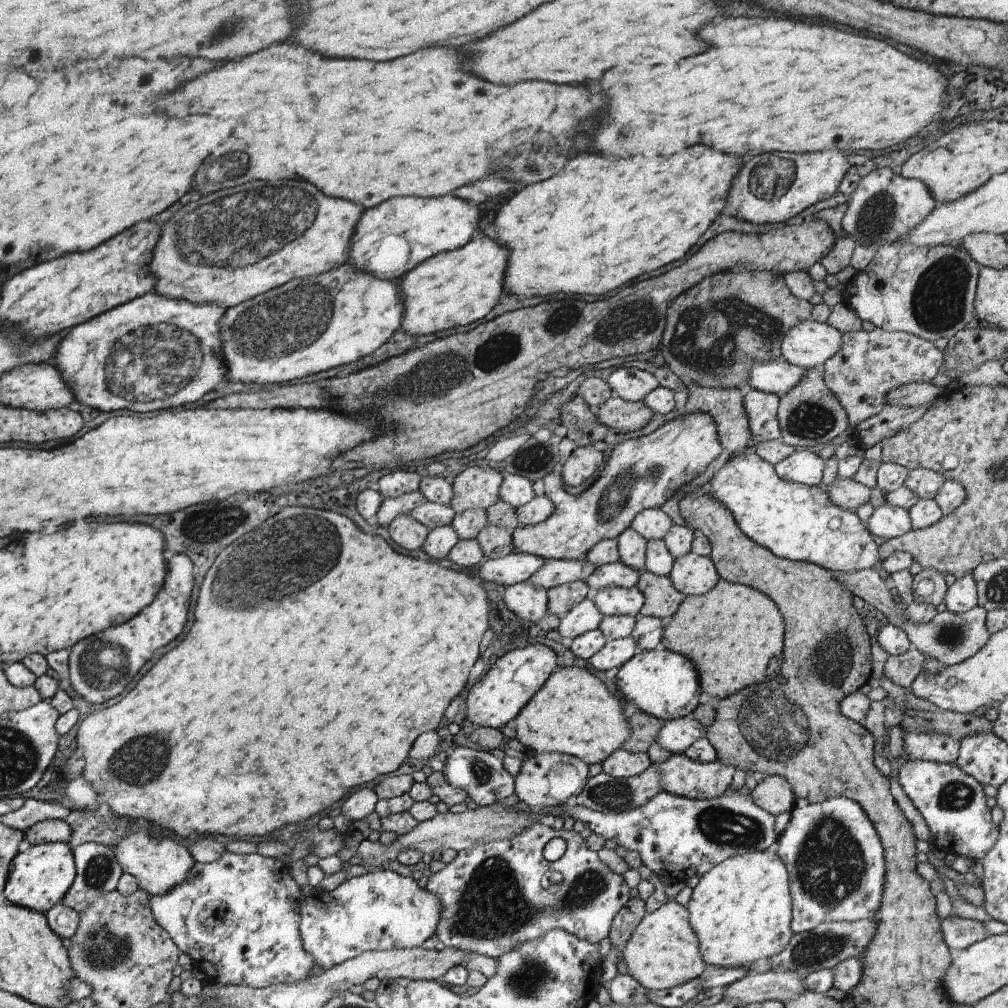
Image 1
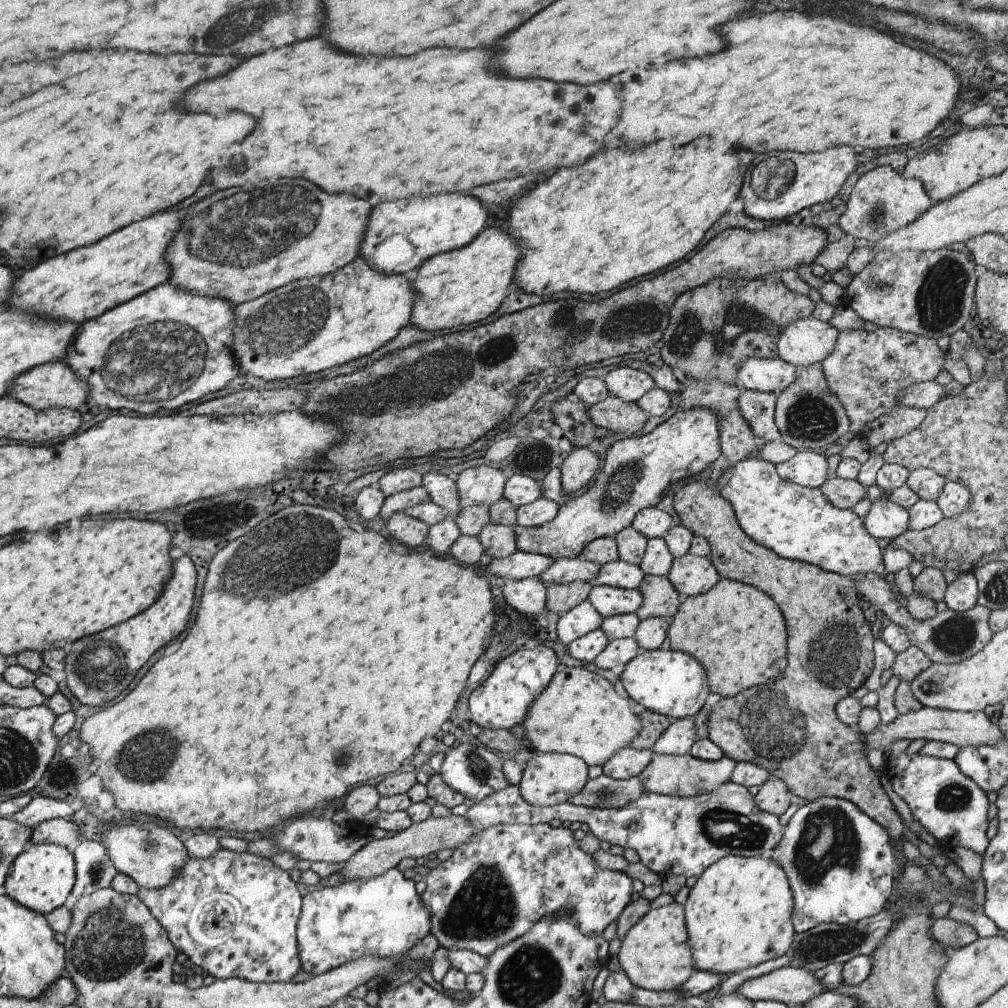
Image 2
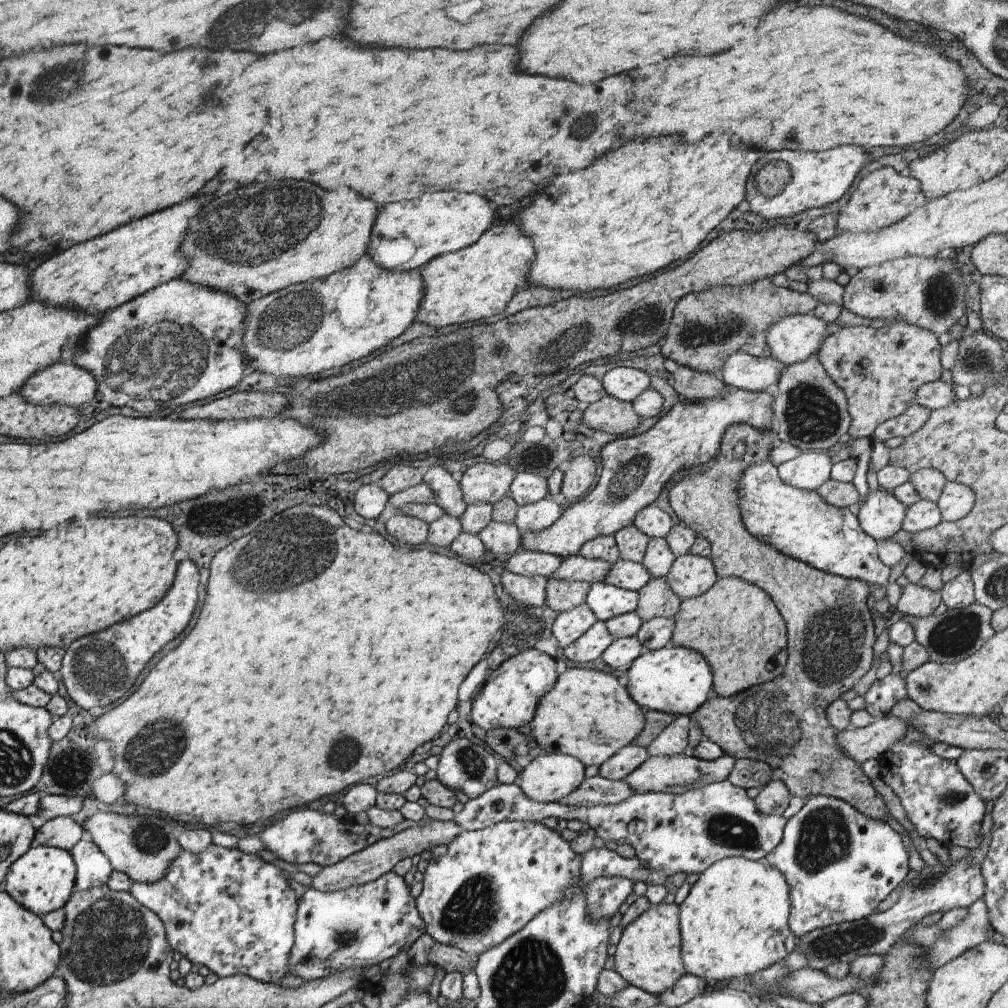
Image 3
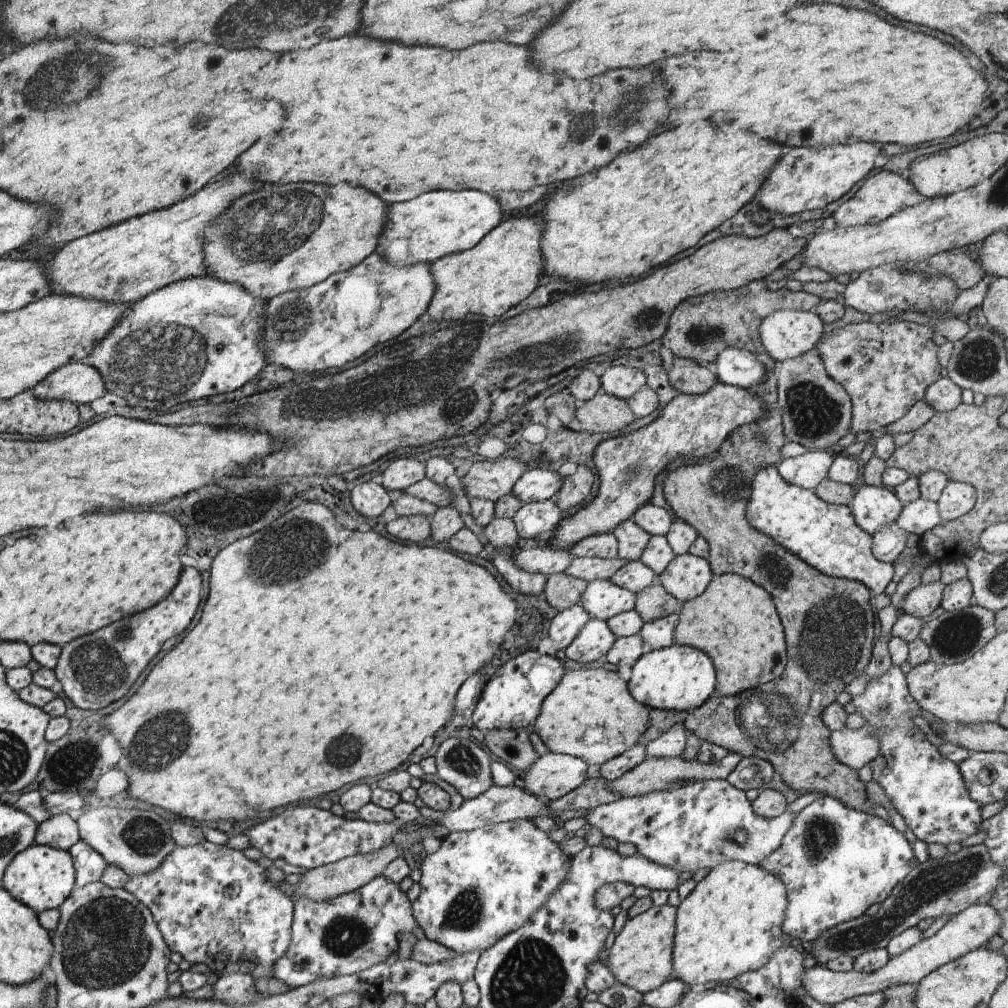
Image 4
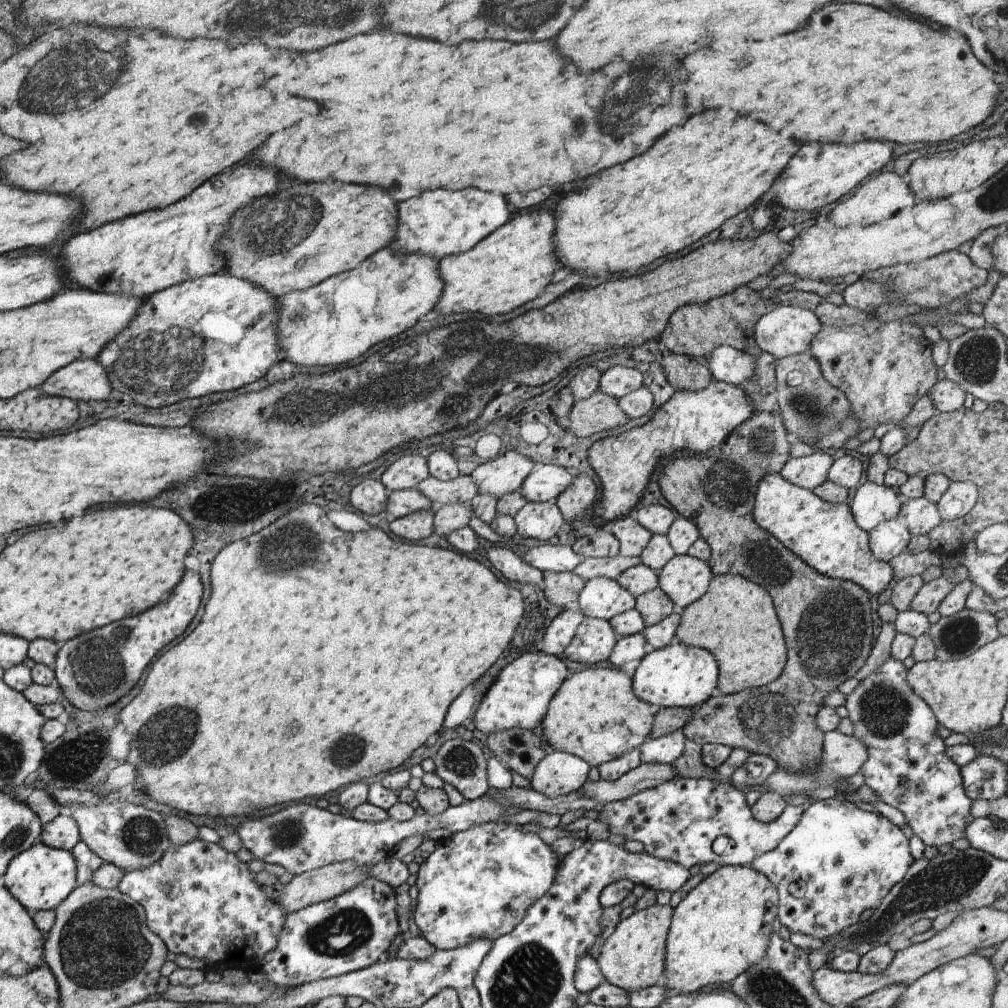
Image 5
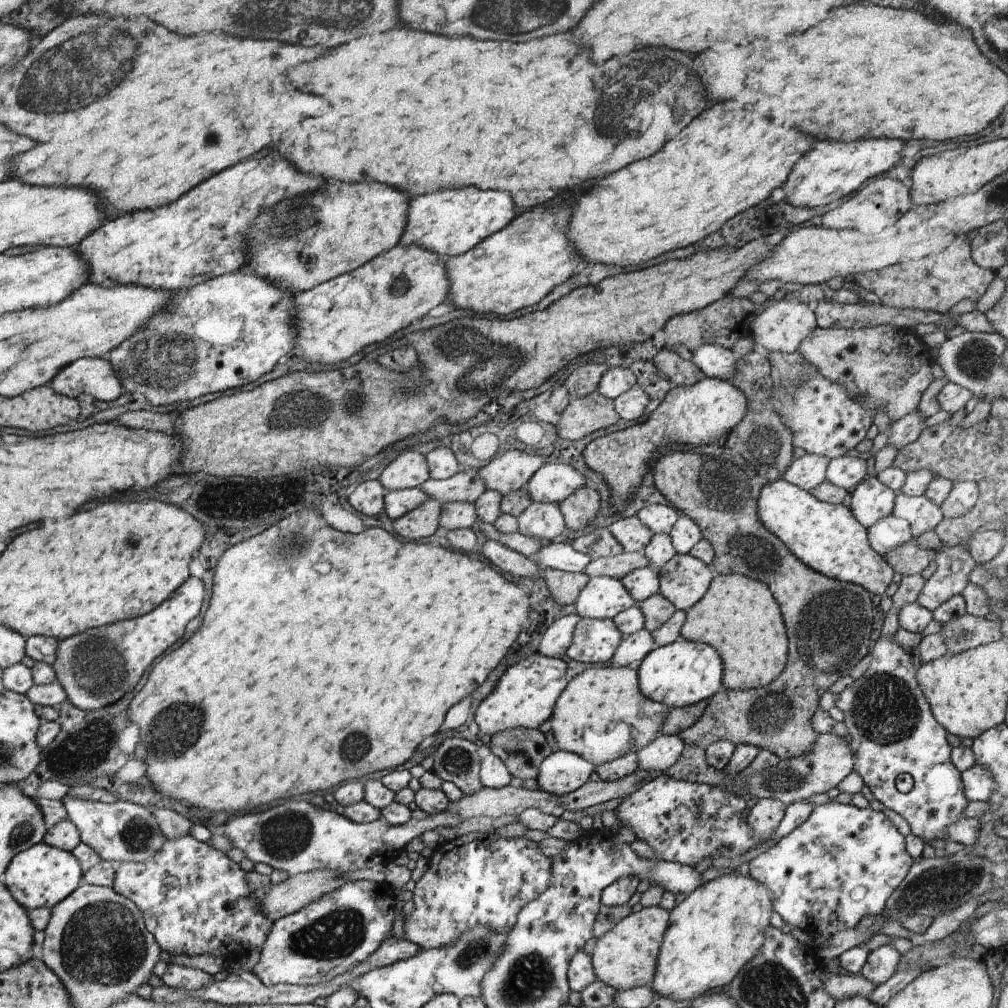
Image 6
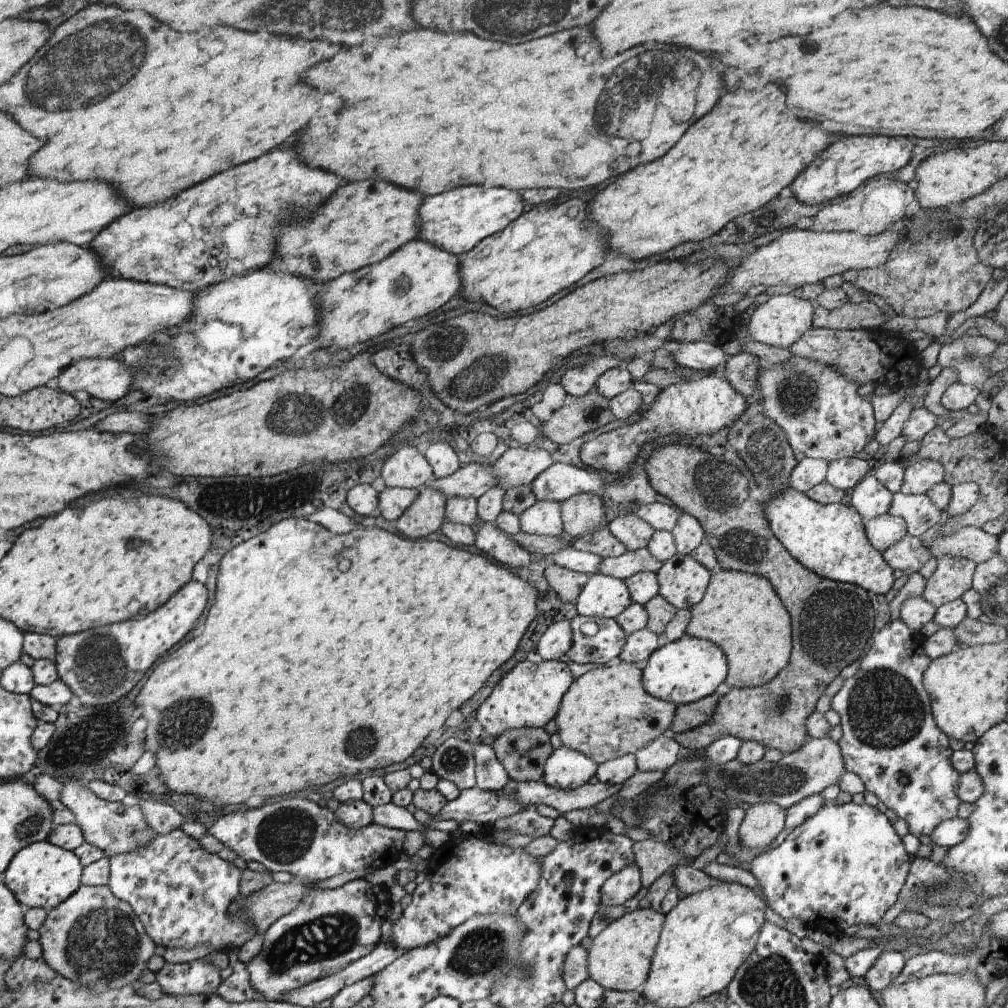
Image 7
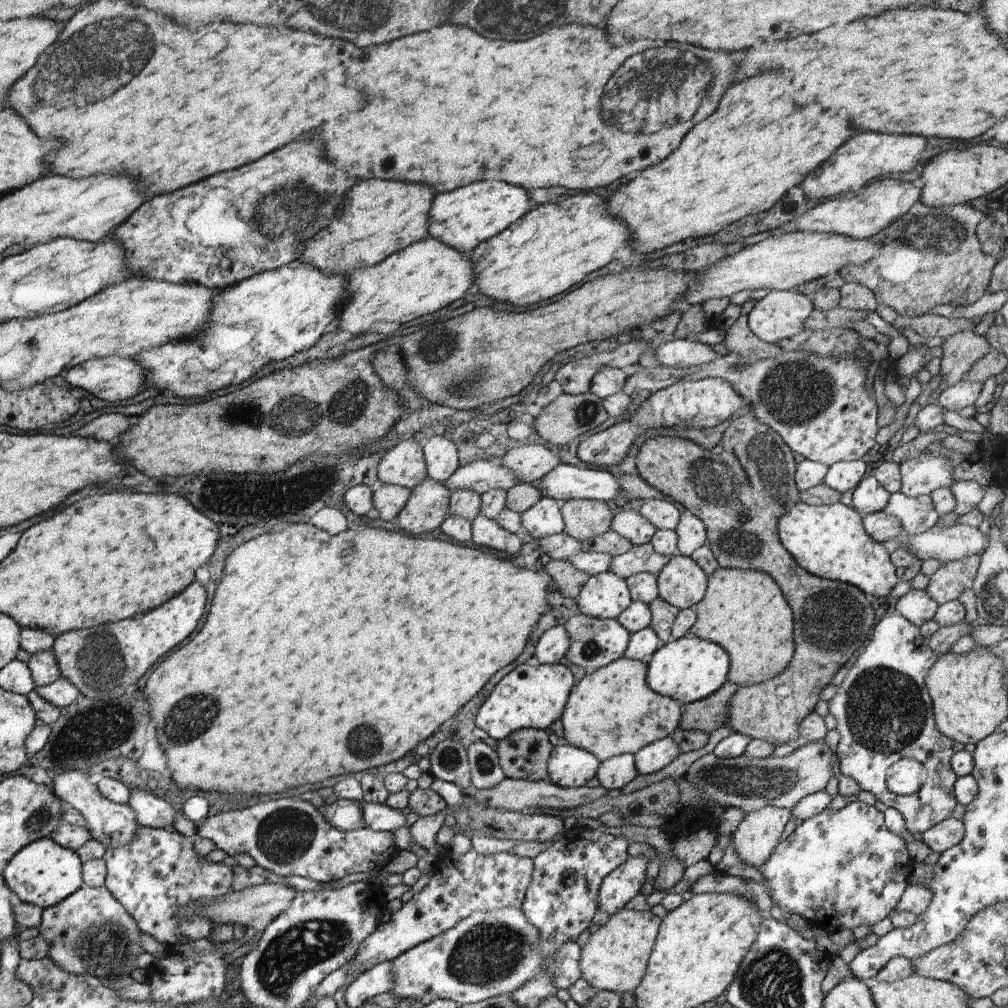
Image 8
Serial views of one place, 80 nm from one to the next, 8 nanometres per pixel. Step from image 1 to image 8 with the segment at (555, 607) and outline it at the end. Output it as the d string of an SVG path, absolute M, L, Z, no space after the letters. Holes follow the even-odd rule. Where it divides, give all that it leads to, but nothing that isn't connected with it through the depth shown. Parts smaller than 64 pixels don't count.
M551 559L544 566L545 572L551 577L558 591L570 599L575 599L580 588L589 578L587 573L578 571L571 563L561 559Z

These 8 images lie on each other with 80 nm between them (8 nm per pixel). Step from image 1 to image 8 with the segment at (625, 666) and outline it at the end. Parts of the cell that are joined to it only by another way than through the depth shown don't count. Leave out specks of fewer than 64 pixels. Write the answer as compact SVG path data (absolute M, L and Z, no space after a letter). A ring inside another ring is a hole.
M687 632L678 640L665 643L653 652L646 666L645 684L656 694L685 706L710 696L723 686L729 672L729 656L719 644Z

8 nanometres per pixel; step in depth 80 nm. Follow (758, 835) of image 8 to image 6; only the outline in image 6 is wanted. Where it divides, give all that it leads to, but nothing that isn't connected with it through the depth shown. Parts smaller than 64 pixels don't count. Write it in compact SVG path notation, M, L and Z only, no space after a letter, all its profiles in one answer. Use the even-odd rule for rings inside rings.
M769 798L758 799L757 802L751 806L745 822L747 822L747 826L753 830L753 836L755 836L760 843L768 840L771 832L779 826L784 808L781 802Z

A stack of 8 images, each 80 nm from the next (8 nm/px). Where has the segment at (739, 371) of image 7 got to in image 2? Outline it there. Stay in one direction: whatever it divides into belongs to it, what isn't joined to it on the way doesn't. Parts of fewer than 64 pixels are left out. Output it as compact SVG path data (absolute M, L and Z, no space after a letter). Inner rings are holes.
M689 377L678 380L683 385L679 393L683 397L683 404L681 404L683 409L695 407L709 409L716 415L719 451L725 458L723 467L719 471L712 470L710 476L704 476L703 479L686 484L677 490L674 494L673 506L678 520L694 536L703 537L708 541L710 551L707 557L721 579L731 579L754 586L775 601L784 618L787 633L786 665L782 675L756 689L749 687L735 696L721 697L717 700L710 711L706 712L709 718L708 739L722 750L723 756L736 763L755 763L763 766L769 776L780 778L785 782L793 796L805 798L807 801L819 797L839 797L850 800L886 832L894 850L902 854L902 844L905 841L903 833L908 828L901 821L889 796L881 787L877 779L879 773L872 771L865 759L864 736L841 722L834 711L839 700L862 686L873 668L871 644L874 639L863 617L863 611L857 605L862 598L857 594L854 582L849 576L827 572L803 561L781 558L772 550L751 540L741 530L731 505L719 494L716 480L726 468L734 466L737 461L745 457L758 456L759 447L765 441L753 436L749 425L741 416L737 406L737 398L740 394L736 386L718 380L698 381Z

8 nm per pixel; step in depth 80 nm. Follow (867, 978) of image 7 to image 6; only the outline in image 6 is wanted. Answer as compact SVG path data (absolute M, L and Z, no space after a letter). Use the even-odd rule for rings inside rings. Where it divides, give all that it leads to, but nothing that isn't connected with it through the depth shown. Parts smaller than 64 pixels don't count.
M891 945L879 946L867 954L861 968L861 976L873 982L874 988L886 982L897 971L900 955Z

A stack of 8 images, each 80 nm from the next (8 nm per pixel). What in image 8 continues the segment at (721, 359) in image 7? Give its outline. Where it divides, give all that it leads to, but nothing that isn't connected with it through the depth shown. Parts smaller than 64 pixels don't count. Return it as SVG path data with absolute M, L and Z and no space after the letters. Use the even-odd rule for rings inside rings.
M673 339L654 352L666 367L696 367L714 361L719 355L708 344L697 340Z

